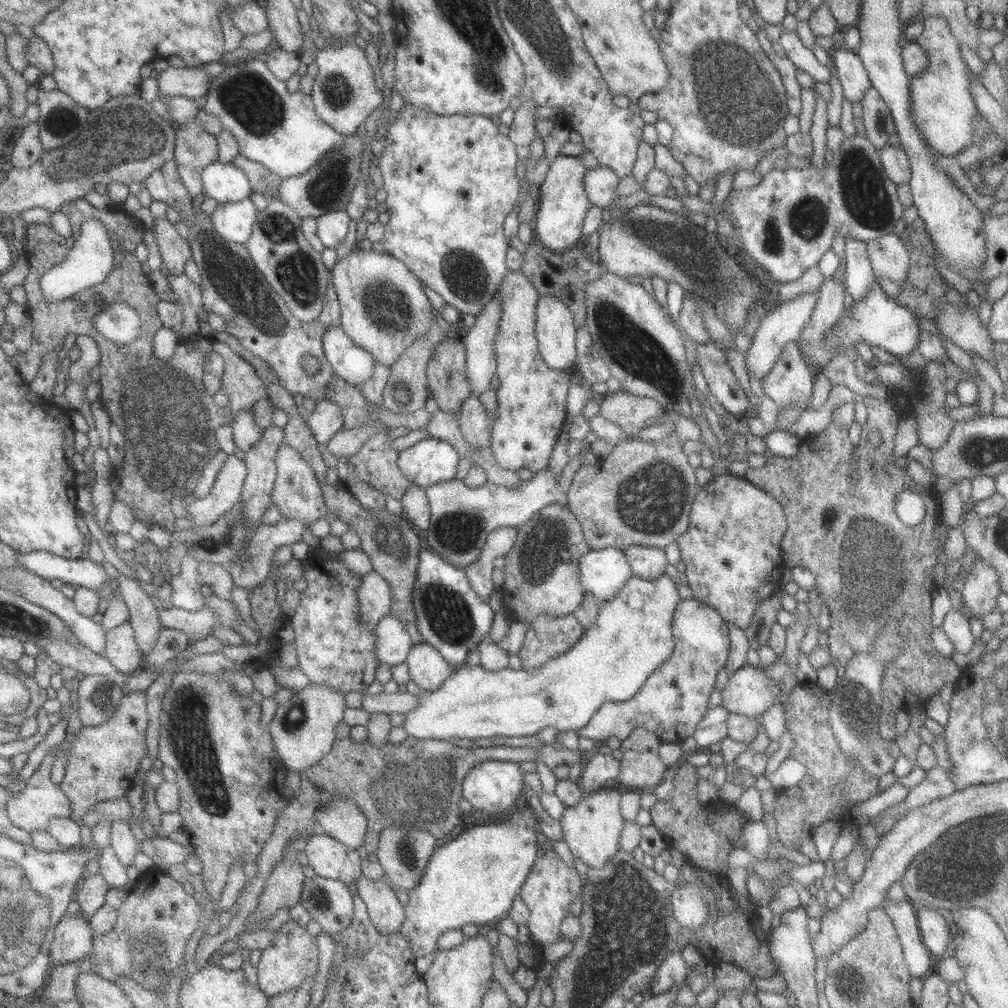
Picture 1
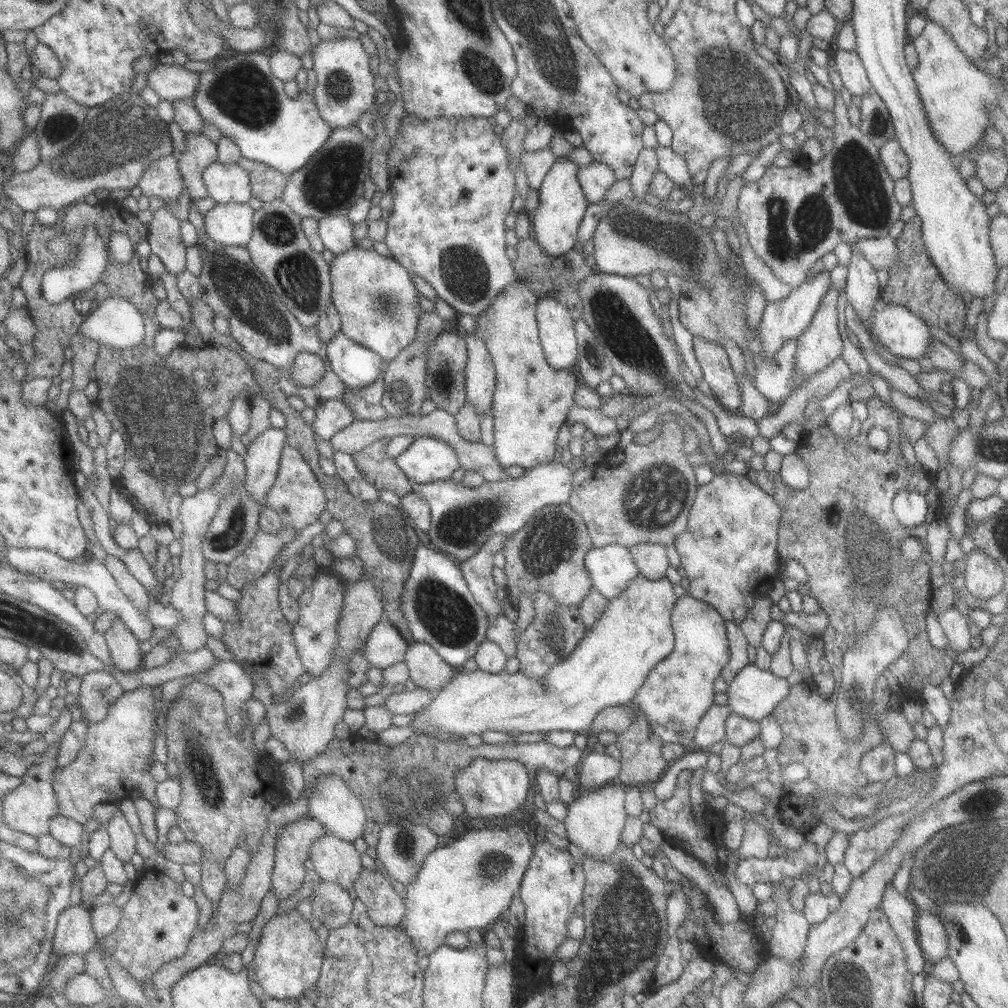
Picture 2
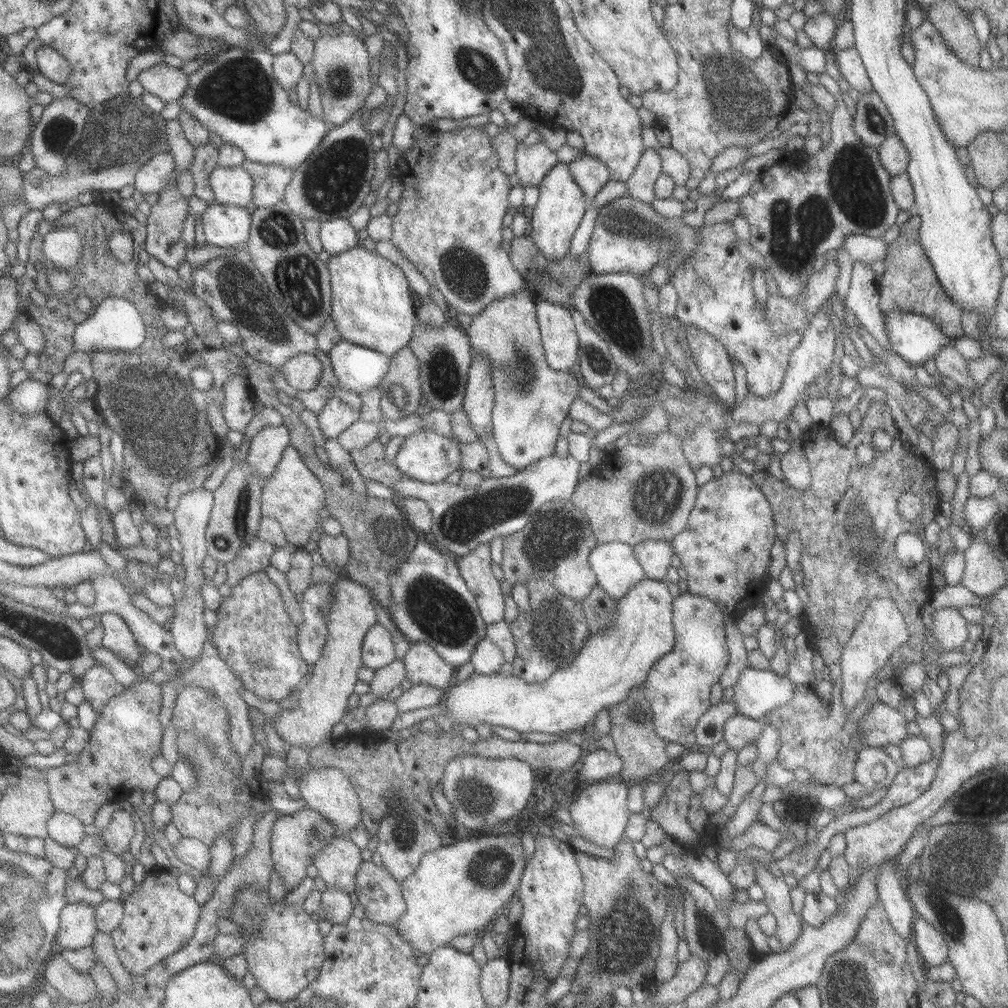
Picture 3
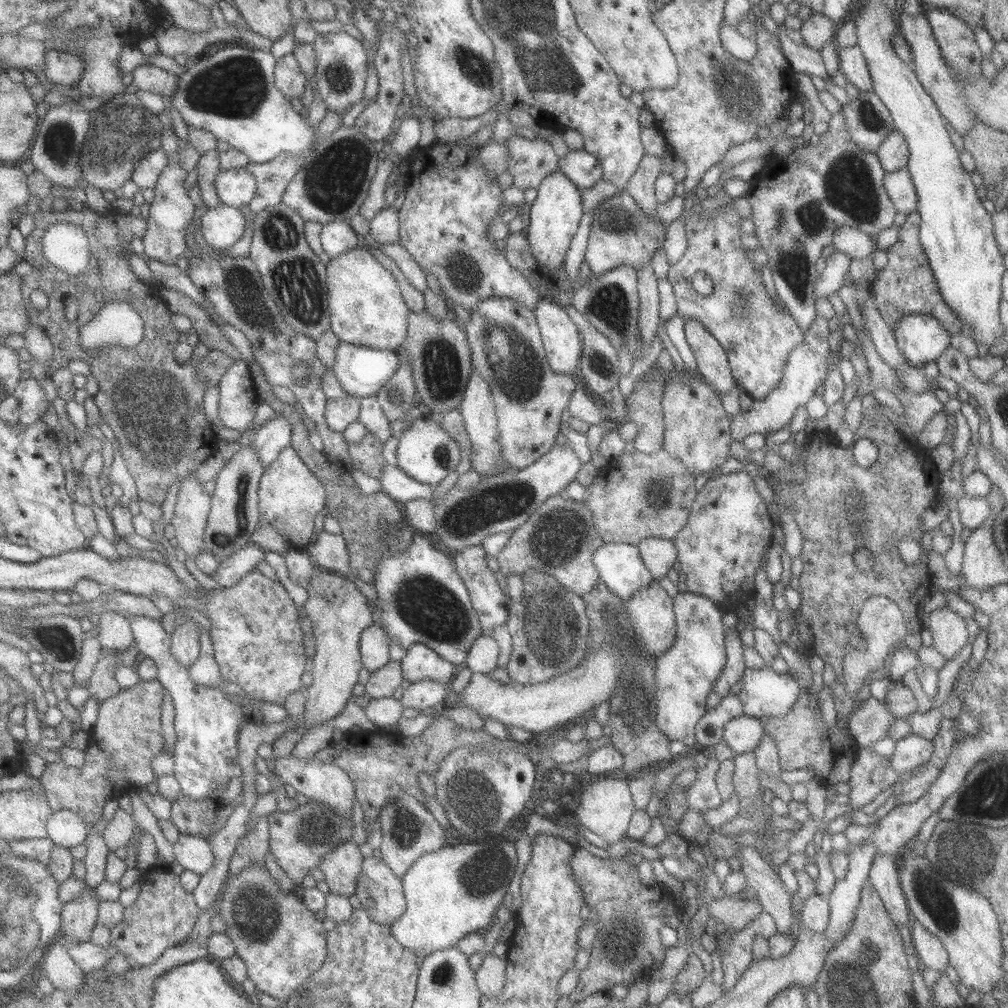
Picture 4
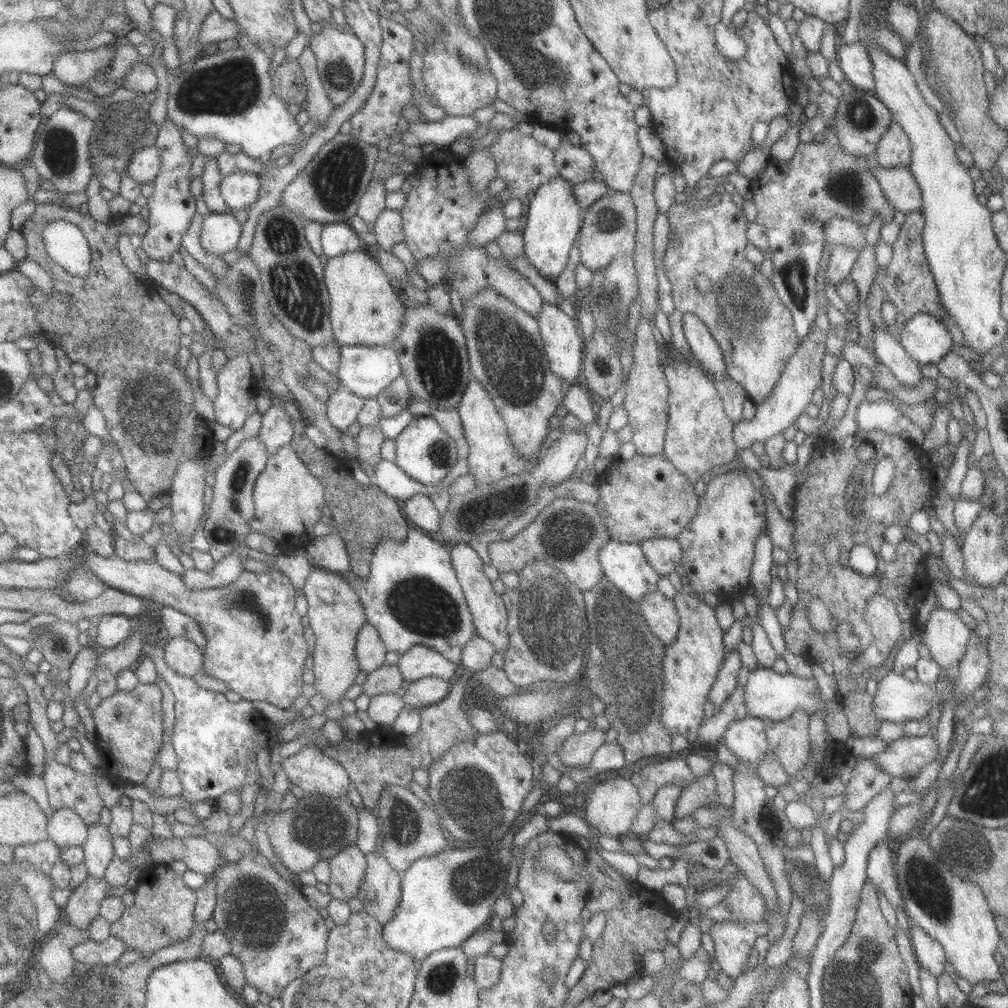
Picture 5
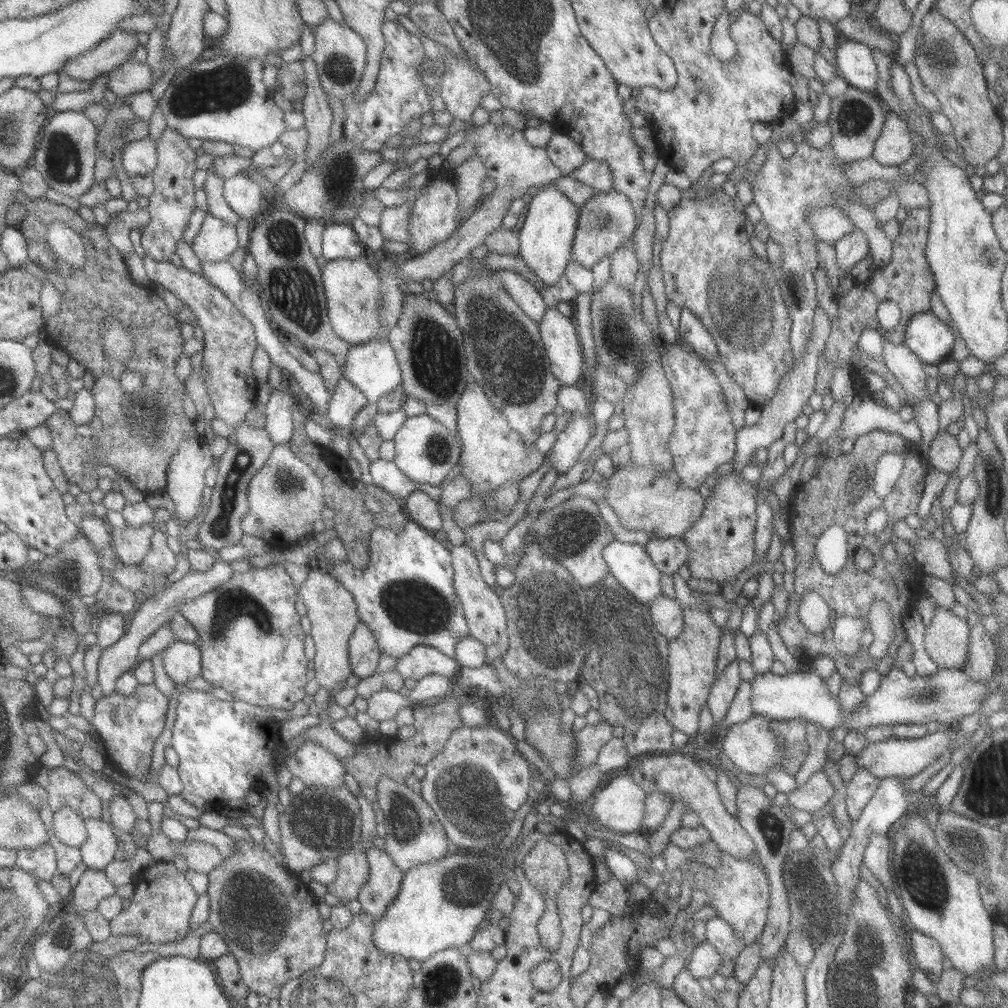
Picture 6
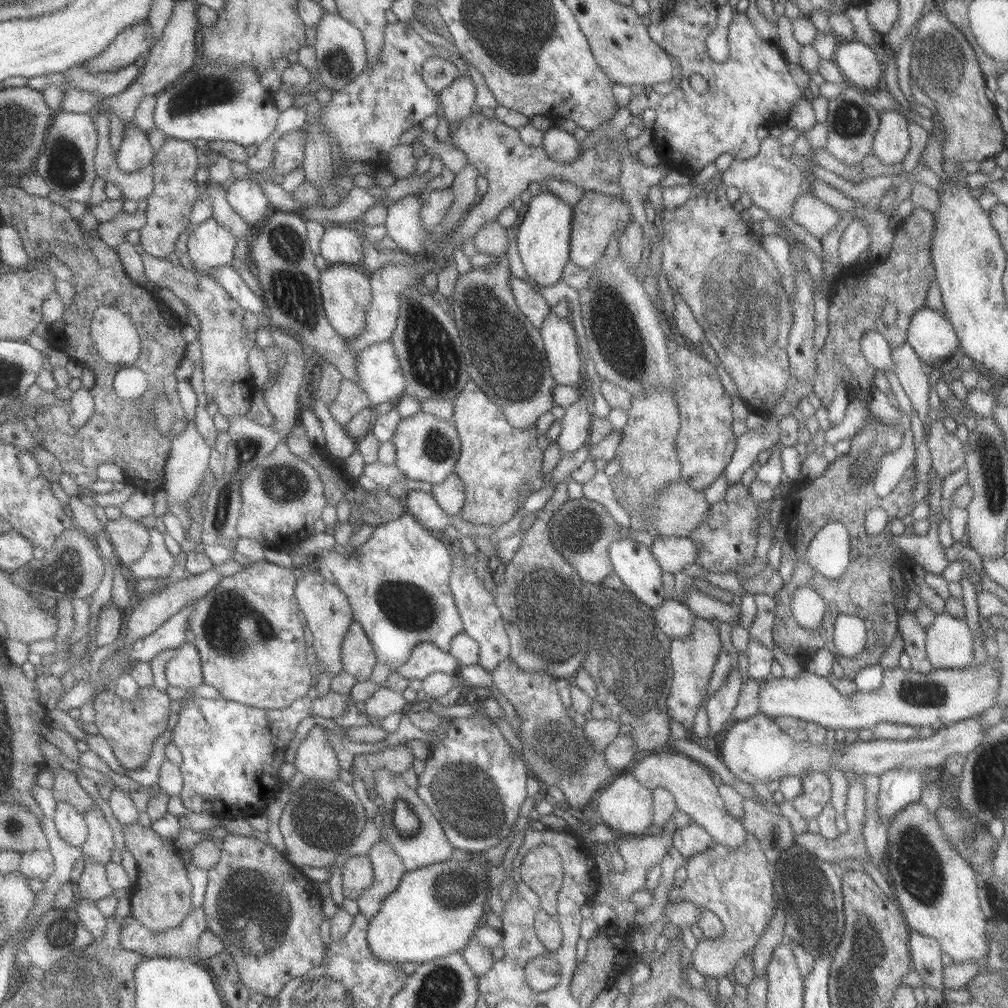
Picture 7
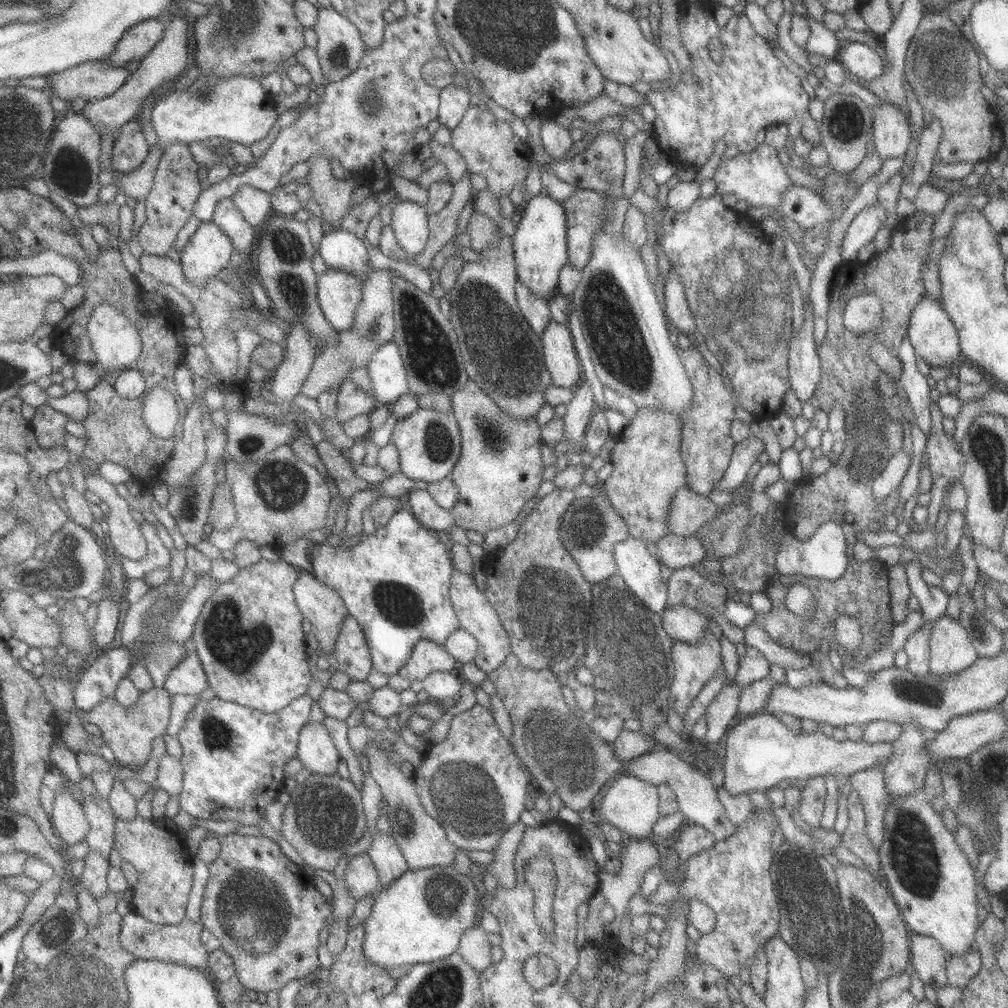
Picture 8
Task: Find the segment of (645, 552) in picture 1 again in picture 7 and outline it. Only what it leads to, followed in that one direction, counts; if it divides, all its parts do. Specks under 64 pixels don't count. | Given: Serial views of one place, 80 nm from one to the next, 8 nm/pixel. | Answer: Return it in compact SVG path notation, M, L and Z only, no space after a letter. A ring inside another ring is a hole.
M655 536L650 546L663 572L675 574L695 560L696 548L689 537Z

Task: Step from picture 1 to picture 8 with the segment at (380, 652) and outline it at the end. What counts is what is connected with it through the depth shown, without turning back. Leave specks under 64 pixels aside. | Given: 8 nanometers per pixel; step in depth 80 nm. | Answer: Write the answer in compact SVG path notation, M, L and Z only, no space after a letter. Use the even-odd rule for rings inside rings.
M347 617L333 656L337 661L335 671L349 676L351 681L367 681L373 670L373 660L366 634L356 618Z

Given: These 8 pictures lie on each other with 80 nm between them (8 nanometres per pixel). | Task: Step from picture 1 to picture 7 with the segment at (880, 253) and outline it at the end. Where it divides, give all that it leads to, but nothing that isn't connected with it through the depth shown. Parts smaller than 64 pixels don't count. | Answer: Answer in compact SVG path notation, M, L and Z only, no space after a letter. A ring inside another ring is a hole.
M812 194L801 195L791 205L789 218L817 240L823 239L839 221L839 213Z

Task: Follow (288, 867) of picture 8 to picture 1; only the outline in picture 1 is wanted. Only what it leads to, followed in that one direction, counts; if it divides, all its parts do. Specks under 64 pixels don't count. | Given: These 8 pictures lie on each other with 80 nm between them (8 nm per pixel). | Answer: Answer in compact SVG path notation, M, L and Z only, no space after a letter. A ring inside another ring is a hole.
M287 921L276 931L273 947L261 953L257 968L257 985L270 997L299 988L304 980L314 978L319 970L319 948L315 936L311 936L305 926Z

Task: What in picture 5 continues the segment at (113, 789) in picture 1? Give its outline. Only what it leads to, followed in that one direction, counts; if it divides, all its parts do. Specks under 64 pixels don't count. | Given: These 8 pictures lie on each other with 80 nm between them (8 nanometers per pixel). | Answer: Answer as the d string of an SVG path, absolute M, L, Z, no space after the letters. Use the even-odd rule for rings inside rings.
M157 683L139 684L131 692L118 691L103 699L93 711L96 725L98 761L94 772L115 786L125 787L128 783L143 784L153 770L153 764L164 746L163 694ZM49 760L43 774L52 810L71 808L88 825L97 824L106 806L99 796L98 782L78 773L70 765Z

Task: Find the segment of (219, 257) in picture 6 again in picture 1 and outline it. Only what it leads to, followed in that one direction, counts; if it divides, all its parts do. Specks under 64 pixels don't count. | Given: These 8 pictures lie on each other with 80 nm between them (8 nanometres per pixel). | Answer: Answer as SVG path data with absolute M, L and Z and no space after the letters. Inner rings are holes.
M246 198L241 202L218 204L211 215L211 222L215 226L215 232L229 244L246 245L254 232L258 213L253 200Z

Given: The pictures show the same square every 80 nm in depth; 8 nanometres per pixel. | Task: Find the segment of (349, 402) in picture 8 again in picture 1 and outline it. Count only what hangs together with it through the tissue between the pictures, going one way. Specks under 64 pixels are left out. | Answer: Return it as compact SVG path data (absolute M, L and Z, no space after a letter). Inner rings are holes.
M327 398L318 400L314 411L306 416L306 423L318 443L326 446L335 434L344 430L342 408Z

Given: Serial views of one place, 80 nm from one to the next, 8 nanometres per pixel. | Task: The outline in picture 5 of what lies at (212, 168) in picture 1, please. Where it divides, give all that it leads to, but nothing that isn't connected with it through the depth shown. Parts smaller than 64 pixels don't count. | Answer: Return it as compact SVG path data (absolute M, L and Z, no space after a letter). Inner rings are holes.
M235 172L223 178L221 193L231 211L247 212L259 200L261 186L263 182L258 174Z

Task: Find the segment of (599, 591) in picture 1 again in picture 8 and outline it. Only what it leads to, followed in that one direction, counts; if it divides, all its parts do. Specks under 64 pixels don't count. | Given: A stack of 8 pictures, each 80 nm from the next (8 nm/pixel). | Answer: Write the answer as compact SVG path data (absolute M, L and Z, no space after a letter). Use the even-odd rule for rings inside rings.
M627 536L615 548L614 564L619 564L619 576L626 587L651 612L659 615L665 608L665 582L659 574L659 563L645 550L641 539Z

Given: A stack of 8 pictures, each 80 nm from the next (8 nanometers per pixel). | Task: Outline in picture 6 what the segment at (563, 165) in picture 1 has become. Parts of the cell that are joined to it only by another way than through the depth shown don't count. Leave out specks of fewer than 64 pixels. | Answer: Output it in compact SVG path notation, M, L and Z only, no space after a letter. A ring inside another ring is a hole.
M555 183L538 190L529 204L529 211L519 234L519 256L549 288L557 286L573 261L575 234L578 232L580 209L555 188Z

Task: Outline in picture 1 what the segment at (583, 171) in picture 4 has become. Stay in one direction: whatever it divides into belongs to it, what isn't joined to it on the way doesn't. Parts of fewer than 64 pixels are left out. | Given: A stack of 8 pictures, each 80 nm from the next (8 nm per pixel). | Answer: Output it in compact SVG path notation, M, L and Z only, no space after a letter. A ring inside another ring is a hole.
M599 165L597 168L588 169L585 175L585 188L591 204L601 209L617 207L615 204L615 186L618 182L617 176L610 168Z

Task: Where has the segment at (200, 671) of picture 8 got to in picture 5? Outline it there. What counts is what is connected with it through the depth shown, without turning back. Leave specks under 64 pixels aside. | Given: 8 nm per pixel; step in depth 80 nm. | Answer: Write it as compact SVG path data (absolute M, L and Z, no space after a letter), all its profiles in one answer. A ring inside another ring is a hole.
M189 637L167 638L165 662L173 672L193 677L203 668L204 652Z

